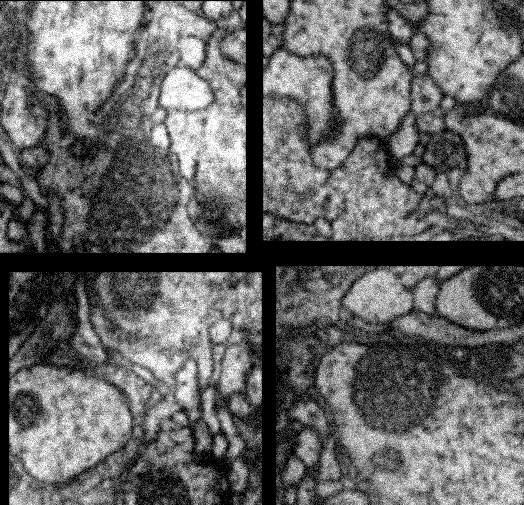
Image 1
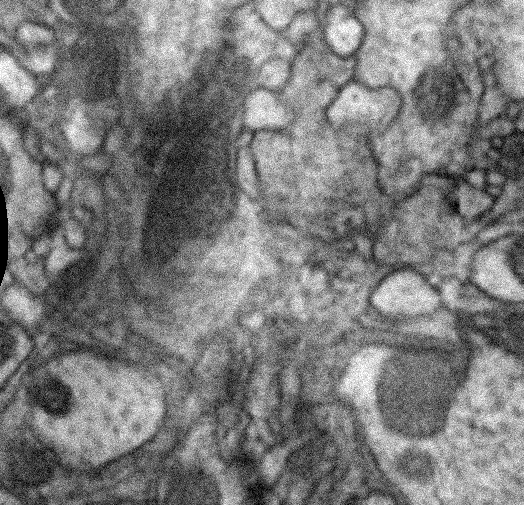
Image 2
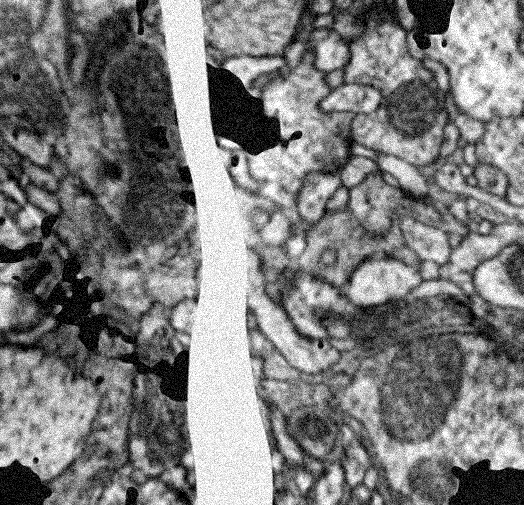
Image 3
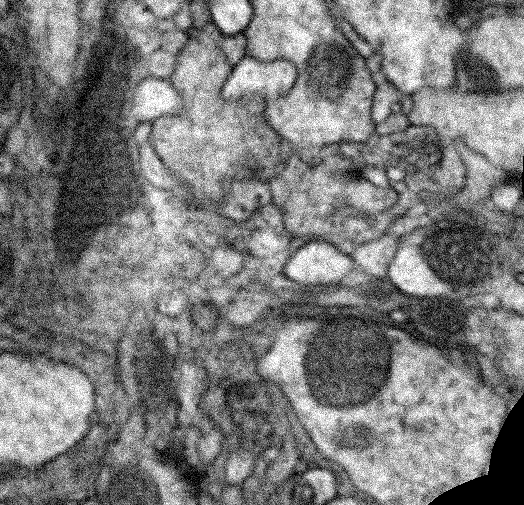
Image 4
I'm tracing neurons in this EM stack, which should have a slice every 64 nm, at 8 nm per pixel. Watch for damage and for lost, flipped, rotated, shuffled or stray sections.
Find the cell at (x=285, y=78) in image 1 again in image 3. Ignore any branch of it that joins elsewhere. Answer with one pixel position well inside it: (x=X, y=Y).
(x=350, y=97)

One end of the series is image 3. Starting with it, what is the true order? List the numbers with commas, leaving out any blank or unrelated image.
3, 4, 2, 1

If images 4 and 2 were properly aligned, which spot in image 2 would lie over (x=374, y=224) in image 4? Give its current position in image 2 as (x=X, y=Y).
(x=467, y=226)

